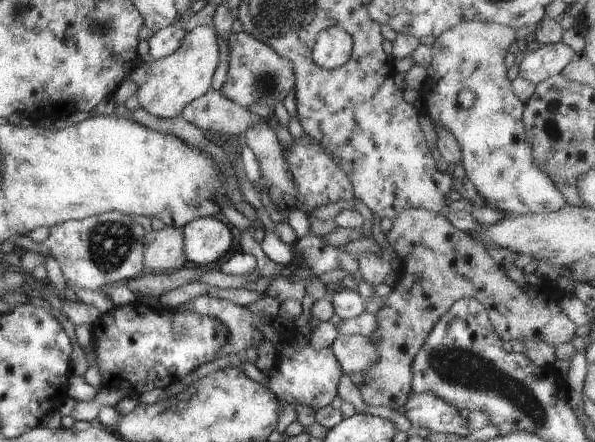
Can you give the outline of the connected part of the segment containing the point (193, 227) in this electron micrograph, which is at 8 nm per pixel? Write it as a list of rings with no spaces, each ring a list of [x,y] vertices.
[[[216,216],[193,218],[181,227],[183,230],[183,256],[191,266],[215,262],[231,246],[231,232],[224,219]]]

